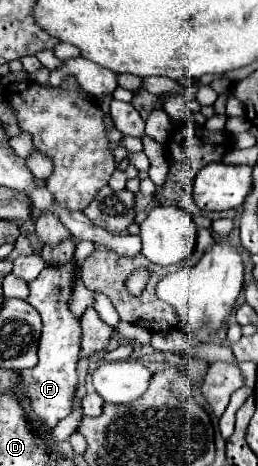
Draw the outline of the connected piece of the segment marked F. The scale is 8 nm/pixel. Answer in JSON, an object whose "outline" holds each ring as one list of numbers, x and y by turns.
{"outline":[[73,265,65,267,45,267,35,281,29,283,27,301,39,311,43,319,43,331,39,339,39,363,33,369,17,371,17,387,31,403,31,411,41,423,41,427,55,427,63,417,71,413,71,397,77,389,77,373,75,363,81,347,81,327,79,321,69,313,67,301,71,295,73,283]]}

